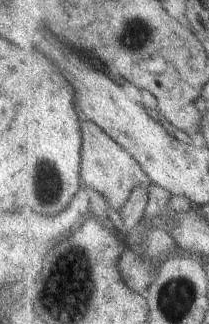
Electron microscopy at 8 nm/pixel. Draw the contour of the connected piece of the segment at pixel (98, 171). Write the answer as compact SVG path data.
M85 119L81 124L83 131L82 183L101 193L105 201L120 213L136 186L151 189L154 183L130 153L114 141L96 122Z

